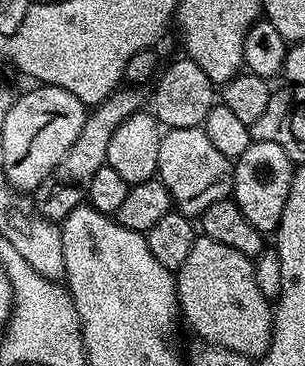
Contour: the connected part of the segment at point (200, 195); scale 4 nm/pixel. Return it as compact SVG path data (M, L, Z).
M202 127L166 129L163 132L156 177L164 183L164 187L168 187L173 208L191 219L201 218L202 213L208 211L208 207L212 207L212 203L227 200L234 192L234 167L231 158L220 155L220 151L216 151L212 139L208 139L206 130Z

